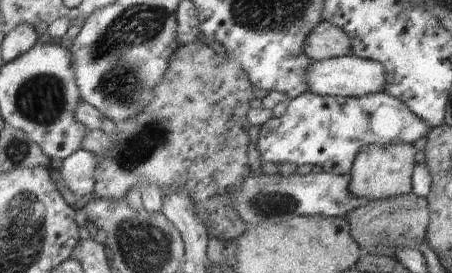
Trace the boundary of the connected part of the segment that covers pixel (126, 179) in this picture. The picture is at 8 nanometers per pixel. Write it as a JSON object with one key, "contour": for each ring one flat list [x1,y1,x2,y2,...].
{"contour":[[200,41,180,45,168,60,168,70,162,82,154,88,154,100,134,118,116,123,116,132,110,134,112,146,106,150,106,154,97,156,94,193,108,200,124,199,128,190,144,184,144,180,146,184,158,186,162,195,172,192,172,188,184,188,194,202,196,216,207,228,207,234,222,242,240,238,248,227,232,208,230,198,240,188,242,178,251,172,246,153,249,137,244,124,248,103,255,97,254,86,238,62,225,54,217,54,208,45,209,42]]}

